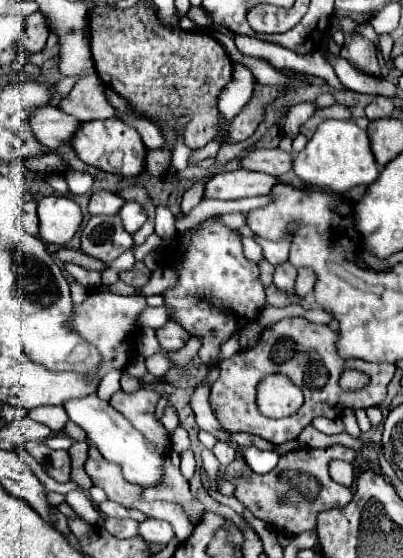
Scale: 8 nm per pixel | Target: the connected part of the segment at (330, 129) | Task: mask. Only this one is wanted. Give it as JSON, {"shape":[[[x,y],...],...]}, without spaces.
{"shape":[[[353,120],[323,122],[307,146],[295,154],[293,170],[305,184],[327,186],[337,194],[345,194],[353,186],[369,186],[379,176],[377,162],[369,144],[369,134],[367,130],[361,130]]]}

